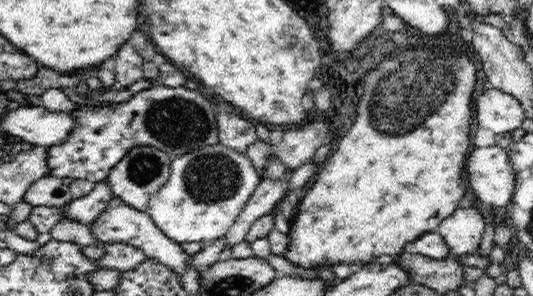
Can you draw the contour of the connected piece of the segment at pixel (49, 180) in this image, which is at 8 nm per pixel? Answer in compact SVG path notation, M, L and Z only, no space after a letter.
M46 174L29 186L23 200L27 200L33 207L60 207L73 201L73 198L69 186L63 184L61 178Z

